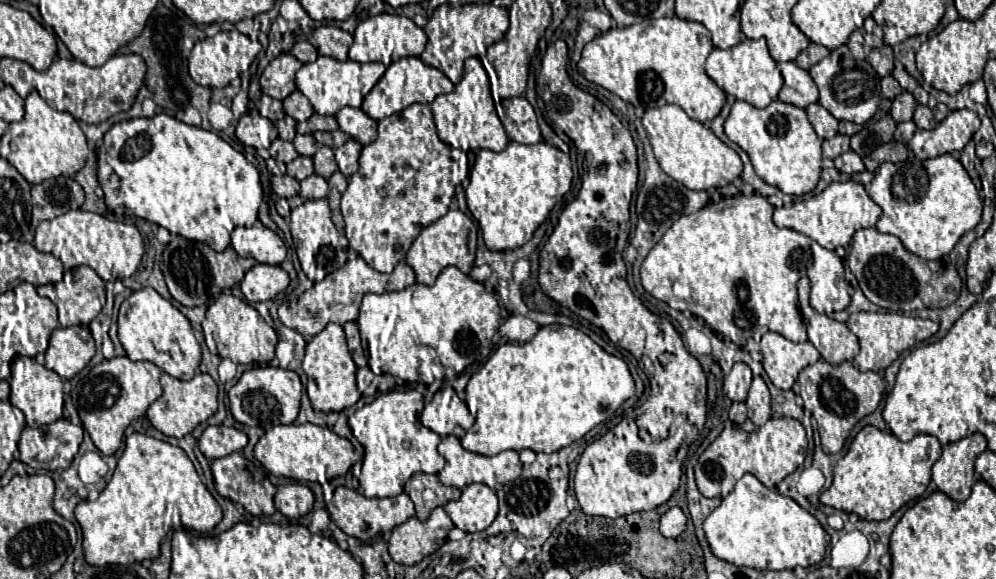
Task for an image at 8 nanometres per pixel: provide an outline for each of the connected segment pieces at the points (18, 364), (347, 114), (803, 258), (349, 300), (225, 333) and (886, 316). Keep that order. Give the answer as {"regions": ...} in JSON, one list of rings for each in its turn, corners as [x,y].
{"regions":[[[[16,357],[16,361],[12,363],[12,377],[10,377],[10,403],[26,415],[28,427],[42,427],[60,419],[62,397],[64,397],[62,379],[58,373],[46,369],[32,357]]],[[[344,107],[336,115],[338,125],[344,133],[348,133],[352,139],[360,141],[362,145],[370,145],[376,139],[376,127],[378,123],[370,119],[362,109]]],[[[758,193],[740,195],[732,207],[721,209],[718,206],[710,202],[692,215],[682,215],[646,255],[640,277],[644,289],[652,297],[668,303],[672,309],[690,311],[692,315],[702,317],[718,335],[724,335],[730,341],[742,337],[760,341],[766,331],[776,331],[790,341],[806,341],[808,337],[798,309],[796,291],[796,283],[804,275],[810,279],[810,305],[818,313],[834,313],[850,305],[850,285],[844,279],[842,259],[802,233],[776,227],[772,221],[774,207],[766,197]]],[[[360,255],[354,259],[348,259],[340,269],[332,271],[328,277],[324,277],[324,281],[314,283],[314,287],[306,293],[302,293],[296,303],[288,303],[284,301],[278,307],[278,317],[282,319],[282,323],[286,327],[292,327],[294,331],[302,333],[302,335],[318,335],[328,323],[338,323],[344,325],[346,321],[356,321],[358,317],[358,309],[360,309],[360,301],[362,295],[366,293],[386,293],[386,291],[400,291],[408,285],[412,285],[414,279],[414,271],[410,265],[400,263],[396,265],[396,269],[392,273],[380,273],[376,269],[372,269]]],[[[220,295],[208,307],[202,329],[210,353],[228,357],[234,363],[270,363],[274,359],[274,347],[278,343],[276,331],[260,317],[252,305],[234,295]]],[[[882,311],[852,313],[846,325],[860,341],[860,353],[854,357],[854,363],[858,365],[860,371],[876,371],[876,373],[890,367],[900,357],[902,351],[914,347],[916,343],[926,341],[938,331],[938,325],[930,319],[920,319],[920,317],[914,319],[914,317],[904,317],[898,313],[882,313]]]]}

